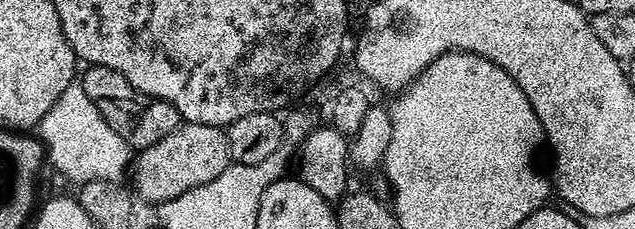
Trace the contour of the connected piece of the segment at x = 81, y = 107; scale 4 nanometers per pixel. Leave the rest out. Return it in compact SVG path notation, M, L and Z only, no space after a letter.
M79 83L68 86L41 119L39 137L54 170L65 173L77 185L93 180L120 180L124 171L126 174L133 157L123 137L107 125L106 119Z

